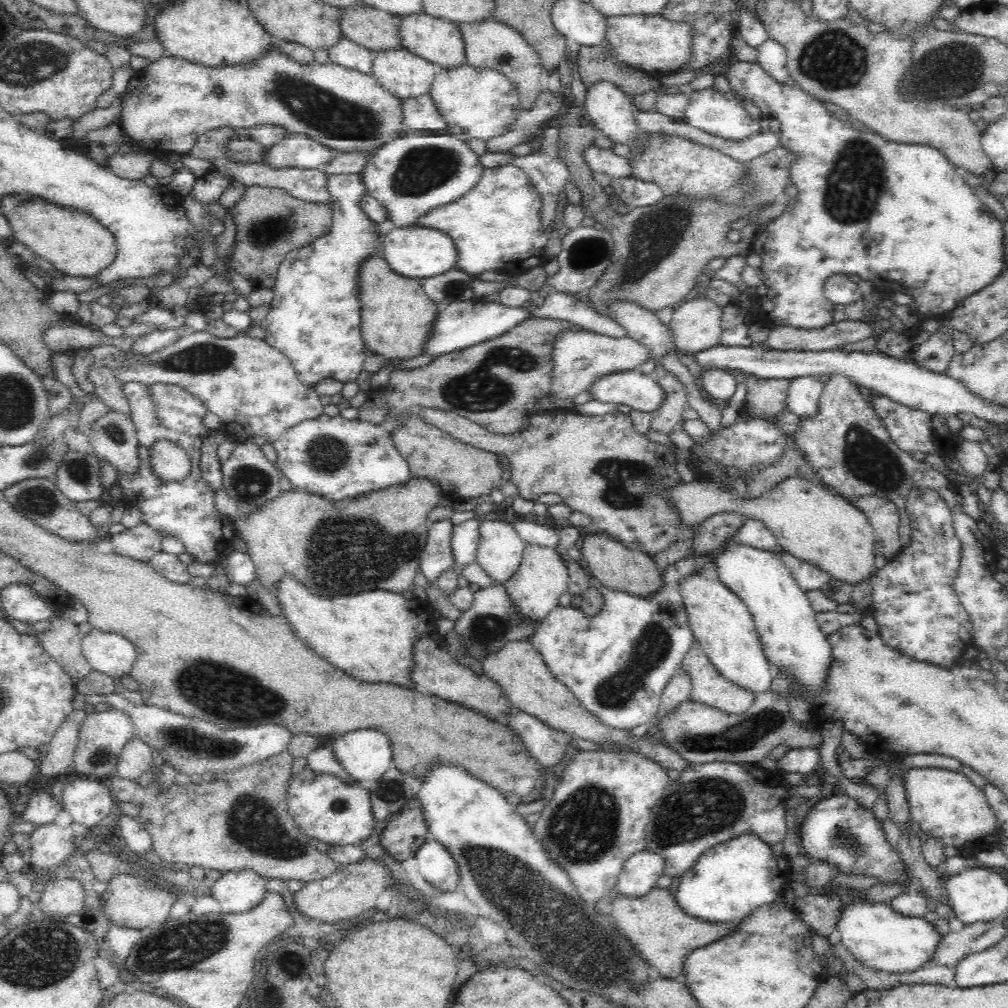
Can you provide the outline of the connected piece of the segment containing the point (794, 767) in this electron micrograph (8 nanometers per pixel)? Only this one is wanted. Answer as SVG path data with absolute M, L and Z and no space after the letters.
M808 746L806 748L791 748L786 751L785 756L777 760L776 766L785 774L787 772L798 772L807 778L813 772L820 771L821 760L820 746Z

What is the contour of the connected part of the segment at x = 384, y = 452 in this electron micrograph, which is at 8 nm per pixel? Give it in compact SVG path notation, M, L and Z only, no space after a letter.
M389 409L385 420L378 425L345 420L340 415L320 414L300 422L272 445L277 453L275 466L292 483L293 488L304 489L330 501L354 498L386 486L404 484L412 477L406 459L395 448L391 433L404 428L406 418Z

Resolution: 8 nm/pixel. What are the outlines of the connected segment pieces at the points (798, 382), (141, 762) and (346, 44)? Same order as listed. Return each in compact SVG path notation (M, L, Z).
M802 376L790 379L787 389L787 409L800 418L814 417L822 392L824 384L819 377Z
M134 735L122 749L118 757L114 774L119 777L135 781L142 774L152 772L152 750L150 747Z
M342 37L328 50L329 61L347 69L356 69L362 74L373 74L373 53L371 50L352 42L348 37Z

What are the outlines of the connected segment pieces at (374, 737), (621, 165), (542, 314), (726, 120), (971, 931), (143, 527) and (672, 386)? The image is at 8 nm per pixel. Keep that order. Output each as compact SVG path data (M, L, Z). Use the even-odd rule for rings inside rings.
M353 730L330 745L342 768L359 781L379 779L393 762L390 741L382 731Z
M594 144L584 151L584 161L594 173L602 173L615 178L632 177L630 160L614 154L612 149L598 148Z
M550 292L532 312L528 318L544 318L568 321L574 326L609 337L626 337L627 330L620 326L608 315L598 315L589 301L583 302L579 295L565 292Z
M707 87L706 89L692 91L688 95L689 103L683 116L684 121L688 125L730 141L741 141L748 135L758 132L758 124L755 123L750 114L740 105L732 90L720 93L712 87Z
M992 921L975 922L971 925L964 925L960 932L950 931L946 935L940 936L930 961L945 967L956 966L958 962L970 953L968 948L971 942L976 940L981 934L984 934L991 926Z
M141 522L118 534L105 535L111 541L115 552L128 558L147 561L161 551L163 536L146 523Z
M656 364L651 376L665 394L662 405L650 412L651 428L668 435L674 431L677 424L683 422L682 413L684 408L689 406L687 390L678 378L667 372L661 364Z

